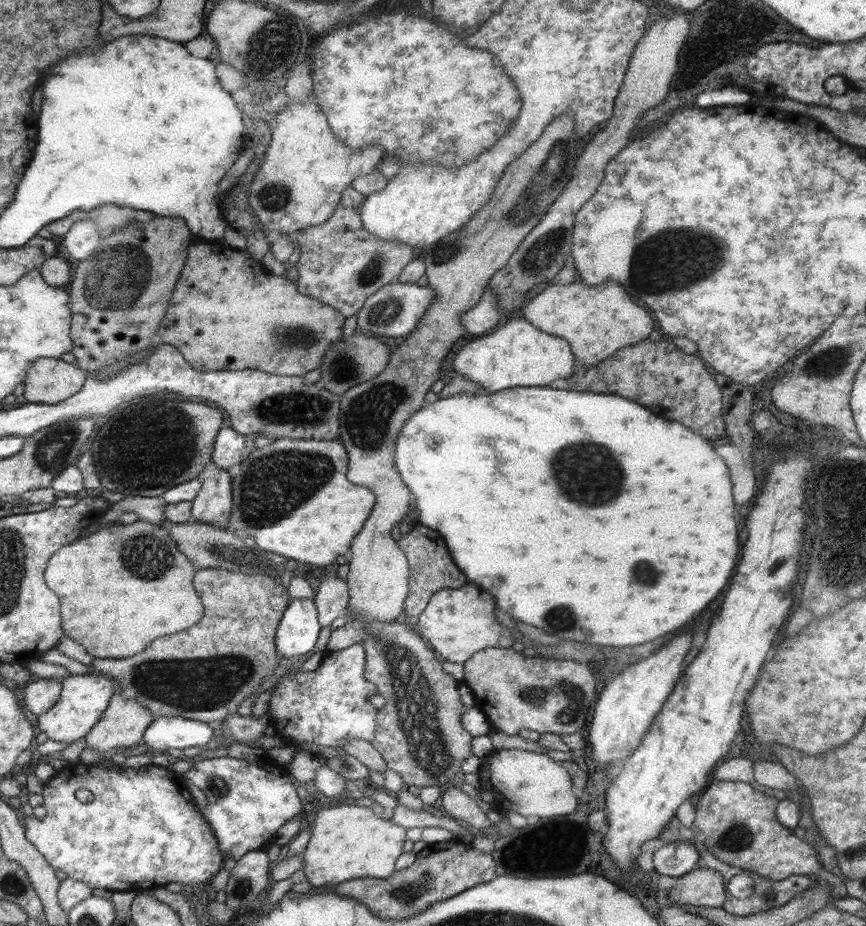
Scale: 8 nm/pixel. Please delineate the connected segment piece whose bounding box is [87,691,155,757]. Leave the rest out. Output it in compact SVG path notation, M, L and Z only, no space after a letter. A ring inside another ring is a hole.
M119 691L113 698L110 708L104 715L102 721L95 726L95 729L87 736L88 746L90 746L99 756L110 756L112 752L122 751L129 747L138 745L144 738L144 730L151 726L155 720L155 715L146 706L142 706L136 700L124 698Z

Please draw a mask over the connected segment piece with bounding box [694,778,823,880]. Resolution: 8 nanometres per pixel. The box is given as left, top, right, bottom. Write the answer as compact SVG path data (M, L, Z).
M715 778L699 800L694 825L706 837L707 850L730 866L754 871L773 880L784 880L794 875L814 877L814 872L818 872L823 865L818 862L810 844L792 836L790 829L776 822L779 802L748 783Z

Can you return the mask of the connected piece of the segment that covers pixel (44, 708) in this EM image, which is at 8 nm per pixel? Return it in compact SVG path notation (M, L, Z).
M40 679L27 688L25 704L31 712L42 716L60 702L64 688L62 679Z

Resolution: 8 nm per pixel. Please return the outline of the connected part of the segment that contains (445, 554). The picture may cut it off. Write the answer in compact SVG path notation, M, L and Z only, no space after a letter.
M427 526L407 527L400 539L399 546L411 566L408 594L404 600L404 612L408 618L422 614L434 593L442 589L457 589L468 582L460 568L454 564L442 535Z

